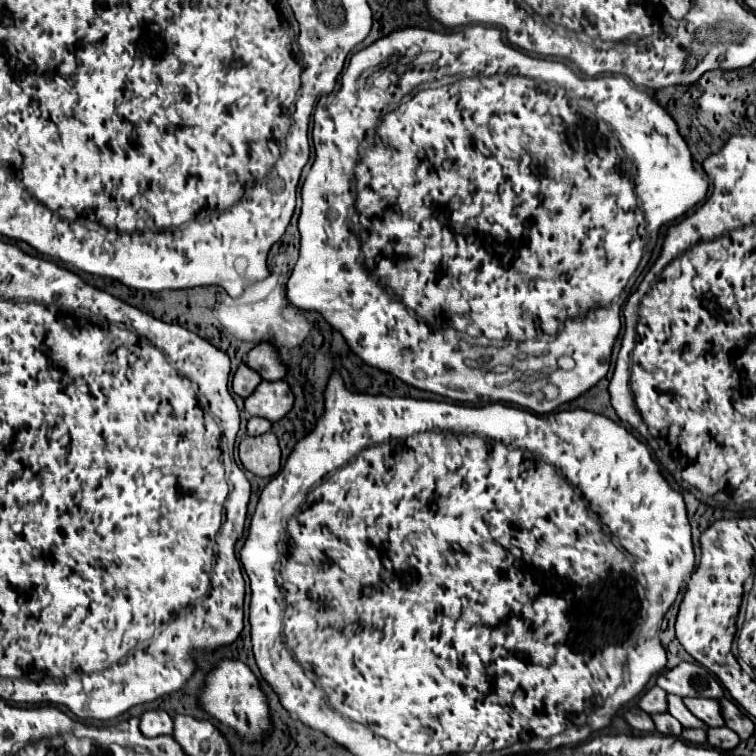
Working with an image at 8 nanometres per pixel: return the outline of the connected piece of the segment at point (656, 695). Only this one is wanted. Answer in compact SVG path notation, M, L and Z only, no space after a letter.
M652 687L648 689L640 701L638 701L638 707L644 709L646 713L650 715L656 715L656 713L668 713L668 699L666 699L666 691L660 689L660 687Z

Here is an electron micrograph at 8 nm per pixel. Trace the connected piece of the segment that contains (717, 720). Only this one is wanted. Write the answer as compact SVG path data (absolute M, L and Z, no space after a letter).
M686 697L684 705L698 719L702 719L708 727L722 727L722 725L726 725L724 717L720 717L720 701L718 699L714 701L714 699L690 699L690 697Z

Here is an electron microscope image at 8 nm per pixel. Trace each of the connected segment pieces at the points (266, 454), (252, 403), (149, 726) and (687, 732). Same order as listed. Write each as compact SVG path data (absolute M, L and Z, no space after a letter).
M272 431L258 437L244 437L238 445L242 465L258 477L272 477L280 469L280 447Z
M262 381L256 391L244 401L244 411L250 417L280 421L292 409L292 391L284 381Z
M164 709L146 711L142 715L142 719L140 719L140 731L146 737L156 737L156 735L172 733L172 717Z
M684 729L682 731L682 739L690 741L690 743L696 743L696 745L704 745L706 743L706 731L704 729Z

